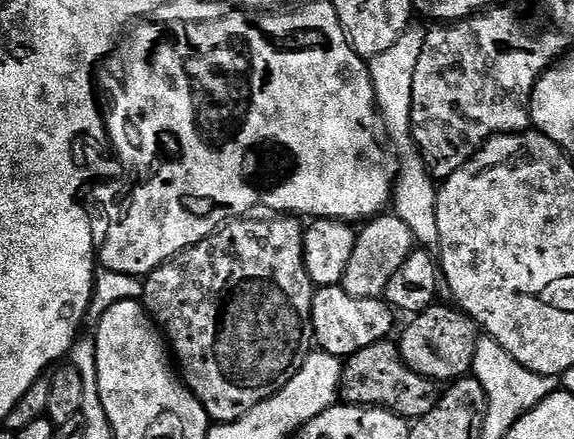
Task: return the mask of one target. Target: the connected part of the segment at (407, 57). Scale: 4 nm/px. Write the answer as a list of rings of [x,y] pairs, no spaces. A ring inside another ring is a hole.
[[[410,24],[403,36],[387,52],[375,56],[369,63],[369,75],[373,81],[373,91],[377,97],[377,109],[381,111],[381,120],[388,131],[387,138],[390,143],[397,145],[401,153],[401,174],[396,175],[395,185],[391,195],[391,210],[396,214],[407,228],[411,228],[414,237],[418,239],[432,239],[435,234],[435,199],[438,187],[435,179],[425,167],[421,153],[413,142],[411,108],[413,107],[413,81],[415,80],[415,64],[419,64],[419,55],[423,53],[426,27]]]

